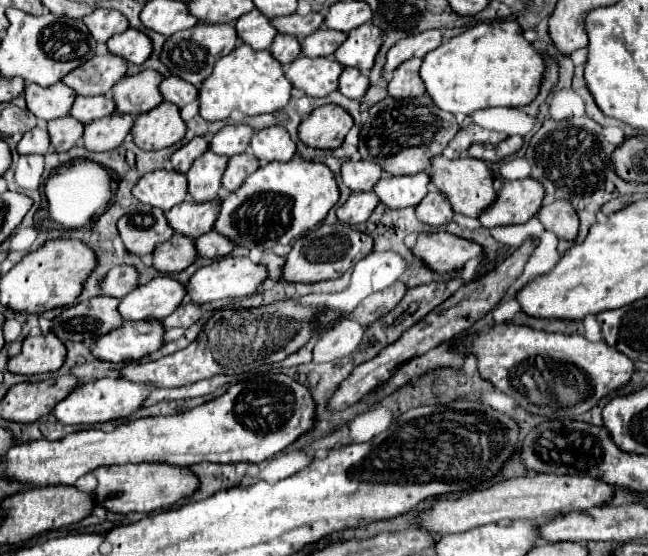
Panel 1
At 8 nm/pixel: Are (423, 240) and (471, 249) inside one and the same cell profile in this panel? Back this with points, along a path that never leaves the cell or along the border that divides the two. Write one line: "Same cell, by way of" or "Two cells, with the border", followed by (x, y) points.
Same cell, by way of (468, 253)

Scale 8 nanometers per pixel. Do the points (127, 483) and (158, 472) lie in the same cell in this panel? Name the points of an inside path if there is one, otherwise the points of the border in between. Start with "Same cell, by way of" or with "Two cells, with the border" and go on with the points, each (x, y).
Same cell, by way of (146, 488)

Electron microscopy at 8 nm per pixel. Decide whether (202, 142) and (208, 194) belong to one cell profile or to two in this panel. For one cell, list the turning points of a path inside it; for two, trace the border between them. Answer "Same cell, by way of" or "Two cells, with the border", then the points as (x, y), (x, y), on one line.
Two cells, with the border (186, 174), (194, 164), (194, 161), (209, 150)

